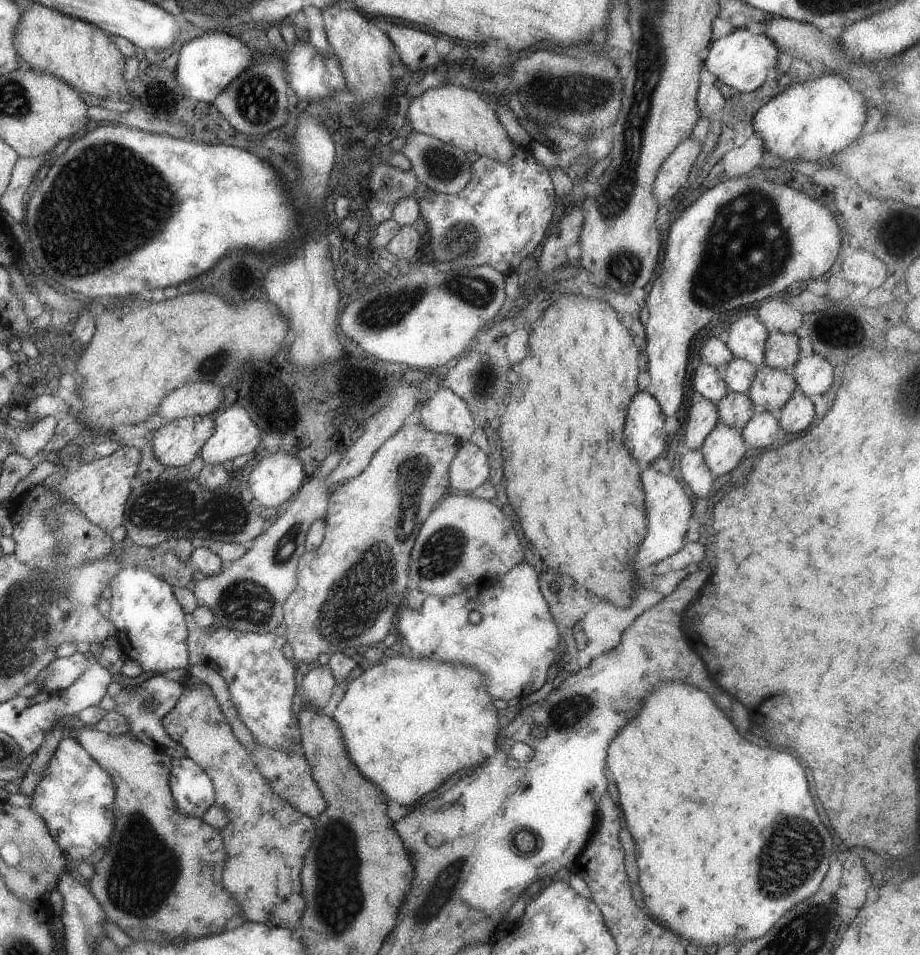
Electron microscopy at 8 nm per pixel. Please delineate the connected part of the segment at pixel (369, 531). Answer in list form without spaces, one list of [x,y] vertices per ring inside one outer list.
[[[416,417],[408,419],[391,438],[387,438],[371,456],[369,464],[363,470],[344,483],[339,484],[337,490],[331,490],[327,496],[327,510],[325,517],[325,534],[321,544],[313,550],[313,552],[304,552],[297,563],[297,586],[295,590],[289,594],[287,600],[283,602],[282,623],[285,624],[285,633],[283,634],[287,642],[287,654],[296,663],[309,663],[317,659],[319,654],[332,655],[335,652],[352,653],[357,648],[363,646],[371,646],[375,642],[380,642],[386,634],[394,628],[391,622],[391,616],[395,612],[395,608],[400,605],[403,600],[403,592],[405,587],[409,586],[407,574],[409,568],[409,557],[411,556],[411,547],[413,546],[415,536],[419,532],[419,528],[427,518],[428,514],[433,510],[433,504],[439,502],[439,498],[443,493],[449,491],[449,475],[448,468],[450,462],[455,458],[457,449],[460,447],[458,438],[445,433],[435,433],[431,430],[425,430],[423,424],[419,424]]]

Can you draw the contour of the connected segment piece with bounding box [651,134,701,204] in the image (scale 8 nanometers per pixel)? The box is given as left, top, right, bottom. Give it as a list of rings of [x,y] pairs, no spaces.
[[[690,134],[659,166],[655,180],[651,184],[651,194],[657,204],[671,200],[685,183],[701,146]]]

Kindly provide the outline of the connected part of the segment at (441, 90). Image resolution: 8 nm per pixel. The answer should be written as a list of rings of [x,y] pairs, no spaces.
[[[445,85],[432,88],[410,99],[407,108],[407,129],[426,134],[463,152],[473,151],[479,157],[507,162],[517,147],[505,134],[490,100],[467,88]]]

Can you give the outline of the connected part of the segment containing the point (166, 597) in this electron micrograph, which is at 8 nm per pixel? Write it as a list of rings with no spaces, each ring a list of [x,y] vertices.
[[[135,566],[119,570],[109,580],[108,587],[111,590],[108,619],[116,628],[116,640],[124,656],[137,662],[143,672],[164,673],[177,668],[187,669],[189,656],[185,614],[177,599],[173,596],[172,587],[154,574],[149,574],[147,570],[135,568]]]

